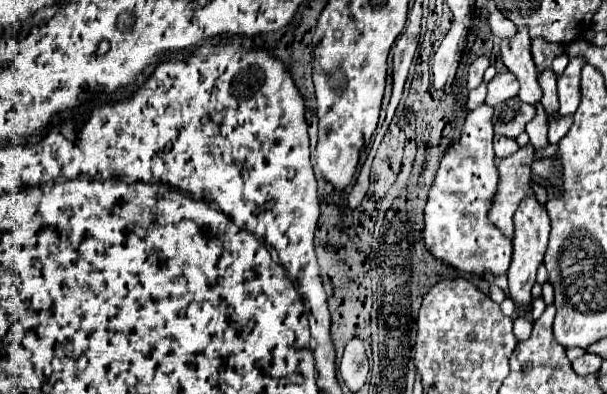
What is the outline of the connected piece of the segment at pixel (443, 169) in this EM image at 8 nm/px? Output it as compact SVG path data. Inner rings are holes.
M481 105L467 113L461 137L445 151L435 181L427 195L425 205L425 249L439 261L455 267L461 273L483 277L483 275L505 275L511 261L511 241L491 223L489 209L497 193L499 173L493 153L493 109Z

